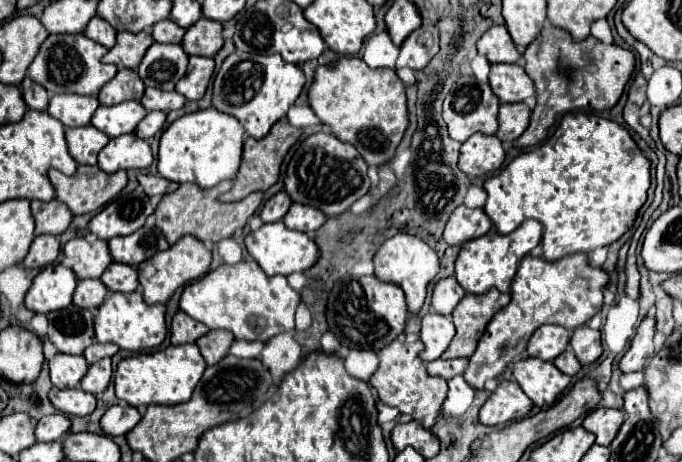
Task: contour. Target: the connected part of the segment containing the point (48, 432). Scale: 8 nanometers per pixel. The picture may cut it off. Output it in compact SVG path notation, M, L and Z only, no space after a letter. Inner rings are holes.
M52 414L44 416L36 424L36 440L38 442L56 442L60 440L70 428L70 420L64 414Z

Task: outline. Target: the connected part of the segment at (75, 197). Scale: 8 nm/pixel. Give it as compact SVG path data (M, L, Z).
M78 166L74 176L66 176L58 170L50 170L48 178L56 190L56 198L62 200L72 214L88 214L88 212L96 212L100 210L104 204L108 204L128 182L126 172L118 170L114 176L102 172L98 166Z

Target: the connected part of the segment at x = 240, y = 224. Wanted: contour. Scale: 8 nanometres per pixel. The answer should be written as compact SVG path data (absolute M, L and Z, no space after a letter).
M180 184L178 190L164 194L160 204L154 210L156 216L156 228L166 234L166 242L172 246L178 238L190 234L202 242L220 242L222 238L234 236L238 230L242 230L248 222L248 218L256 212L256 208L262 202L262 192L254 192L246 196L240 202L222 204L216 200L216 190L202 190L196 184Z

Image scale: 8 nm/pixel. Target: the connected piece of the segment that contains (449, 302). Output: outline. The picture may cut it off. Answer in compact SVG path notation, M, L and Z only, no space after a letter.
M450 276L436 282L434 294L432 294L432 308L442 316L450 316L462 298L464 298L462 286L454 276Z

